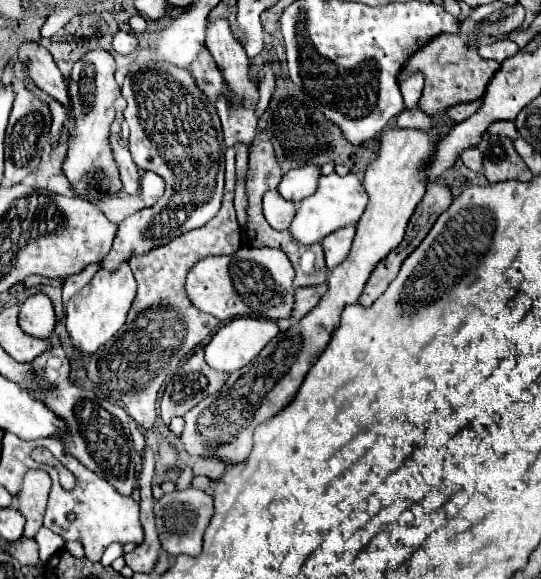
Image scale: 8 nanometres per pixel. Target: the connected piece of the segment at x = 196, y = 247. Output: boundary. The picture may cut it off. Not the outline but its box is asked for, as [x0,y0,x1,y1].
[85,147,241,428]

